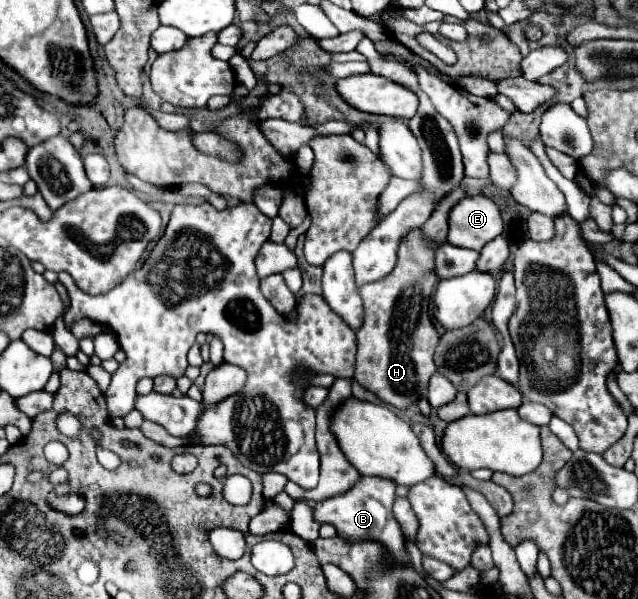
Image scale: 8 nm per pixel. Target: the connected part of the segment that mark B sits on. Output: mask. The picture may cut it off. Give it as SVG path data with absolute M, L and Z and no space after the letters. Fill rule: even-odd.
M361 477L361 481L355 485L355 489L351 489L349 493L331 497L329 501L321 501L315 505L315 517L319 523L331 523L337 529L337 535L345 541L377 541L385 547L387 557L393 565L411 565L409 553L405 549L405 535L397 523L397 519L393 517L393 501L395 501L395 485L393 481L381 481L377 477Z

